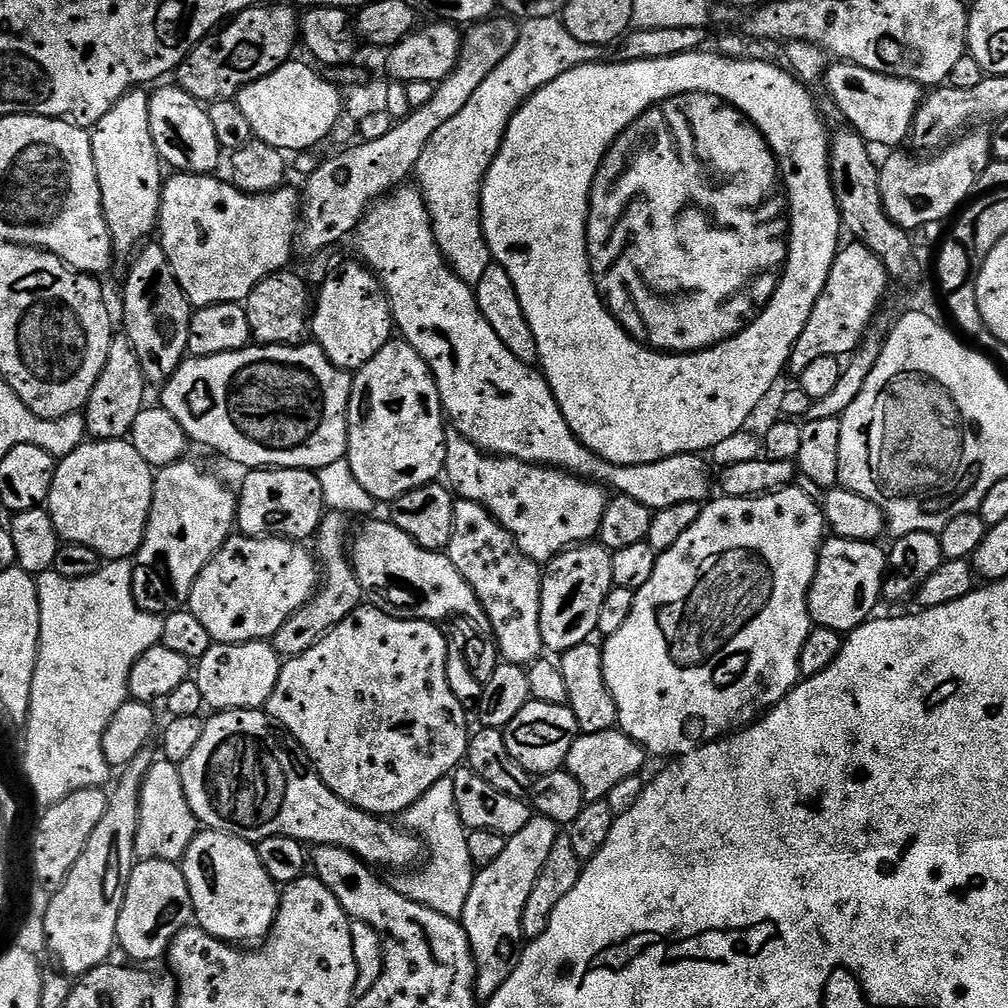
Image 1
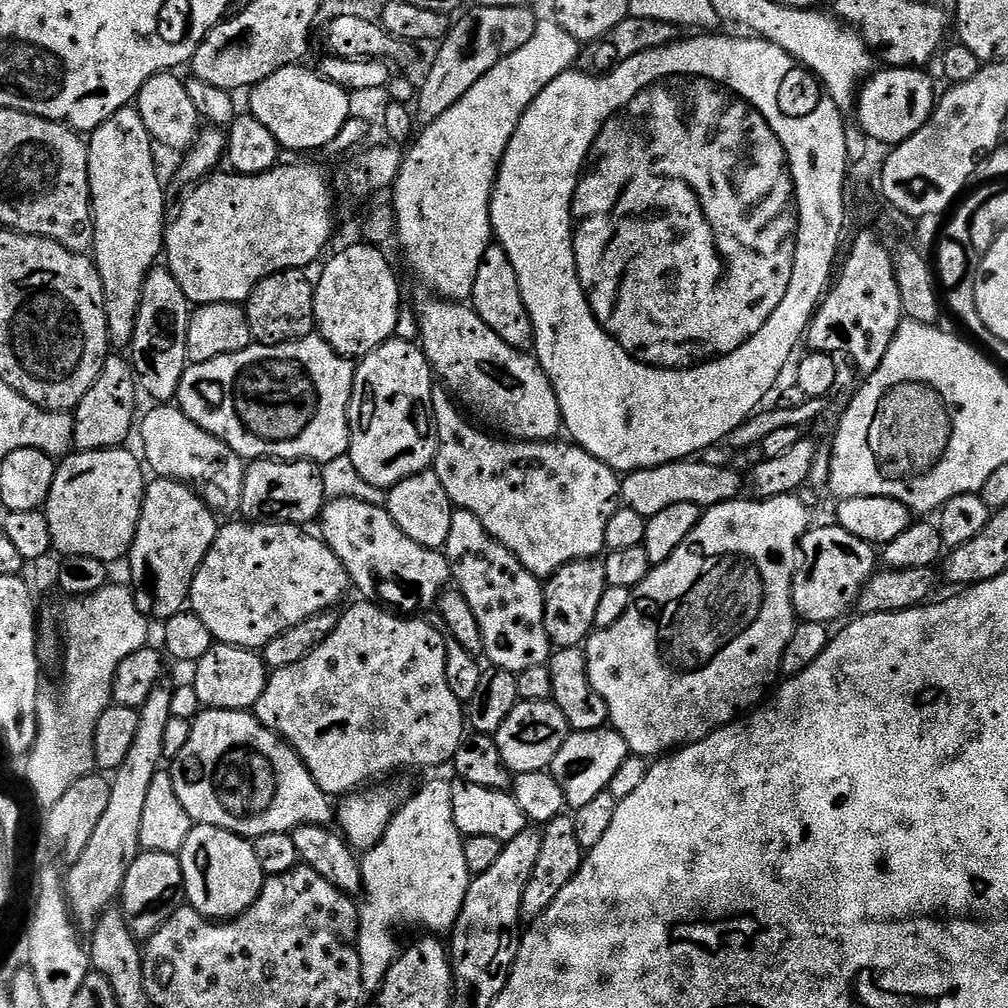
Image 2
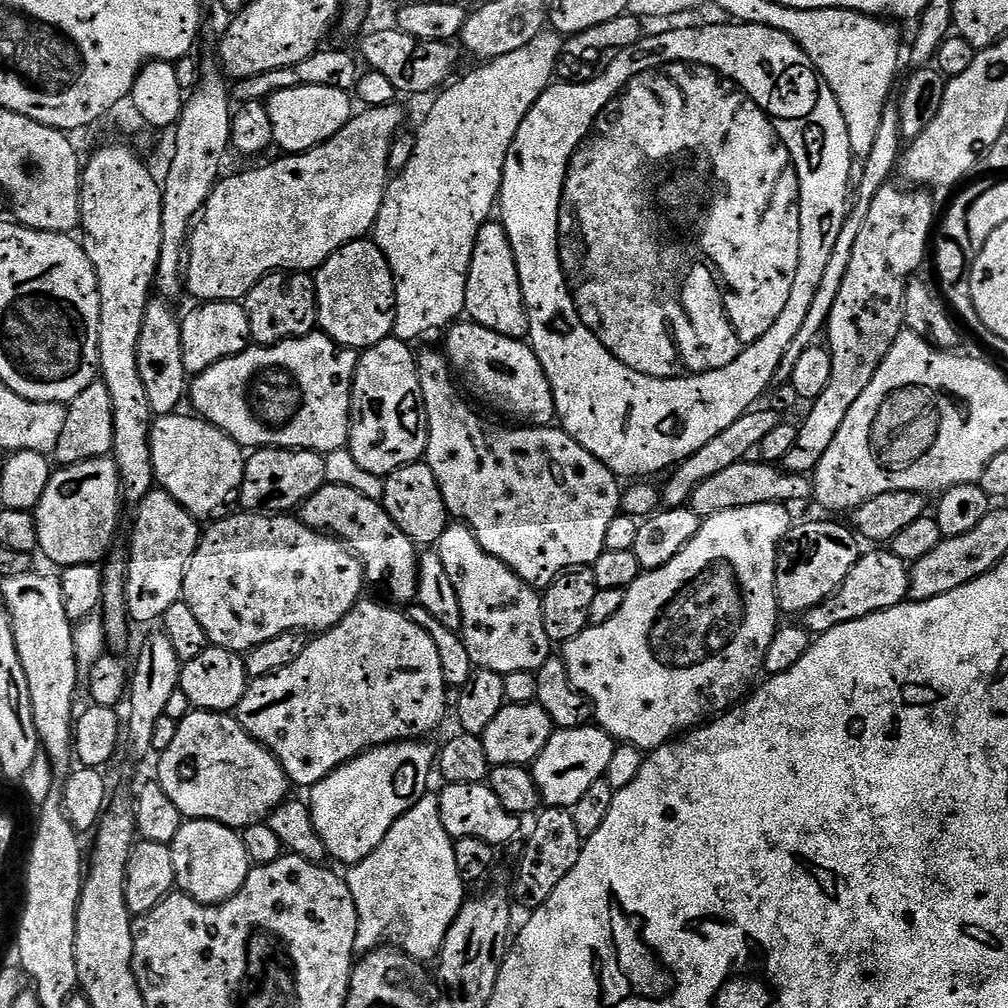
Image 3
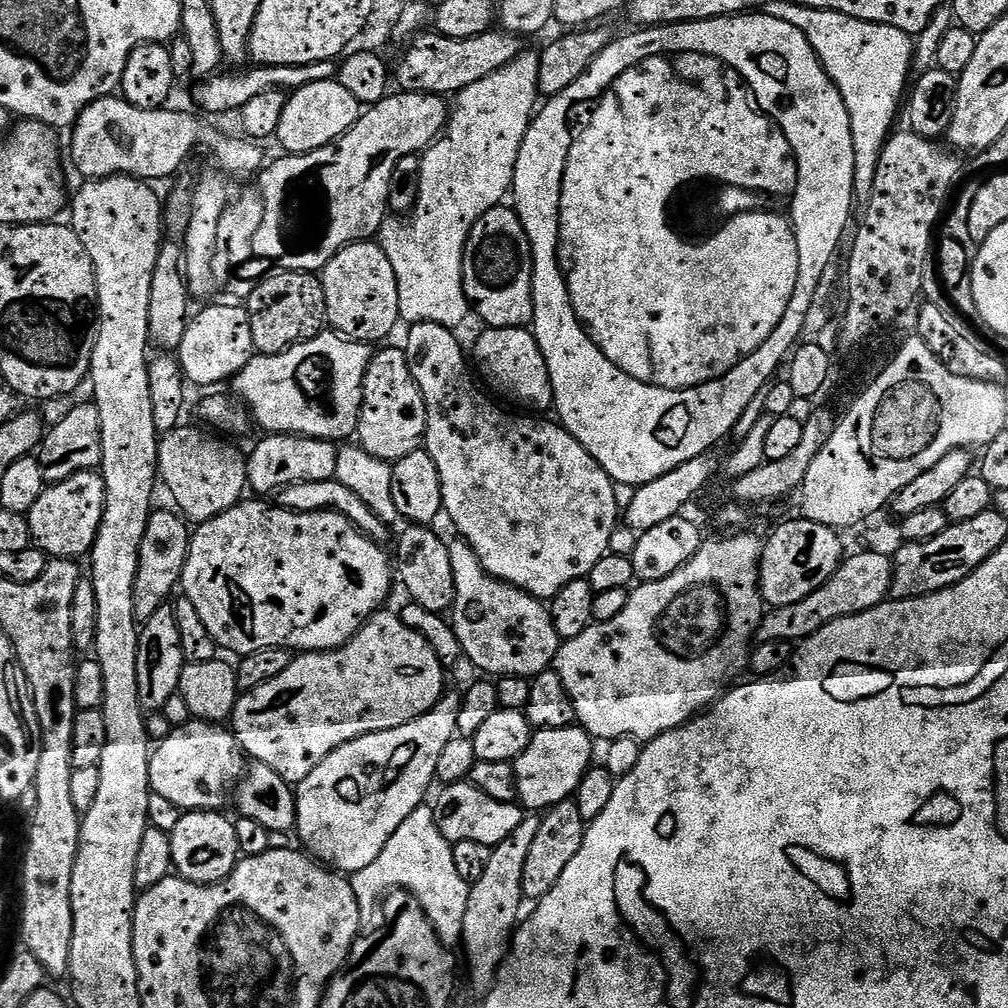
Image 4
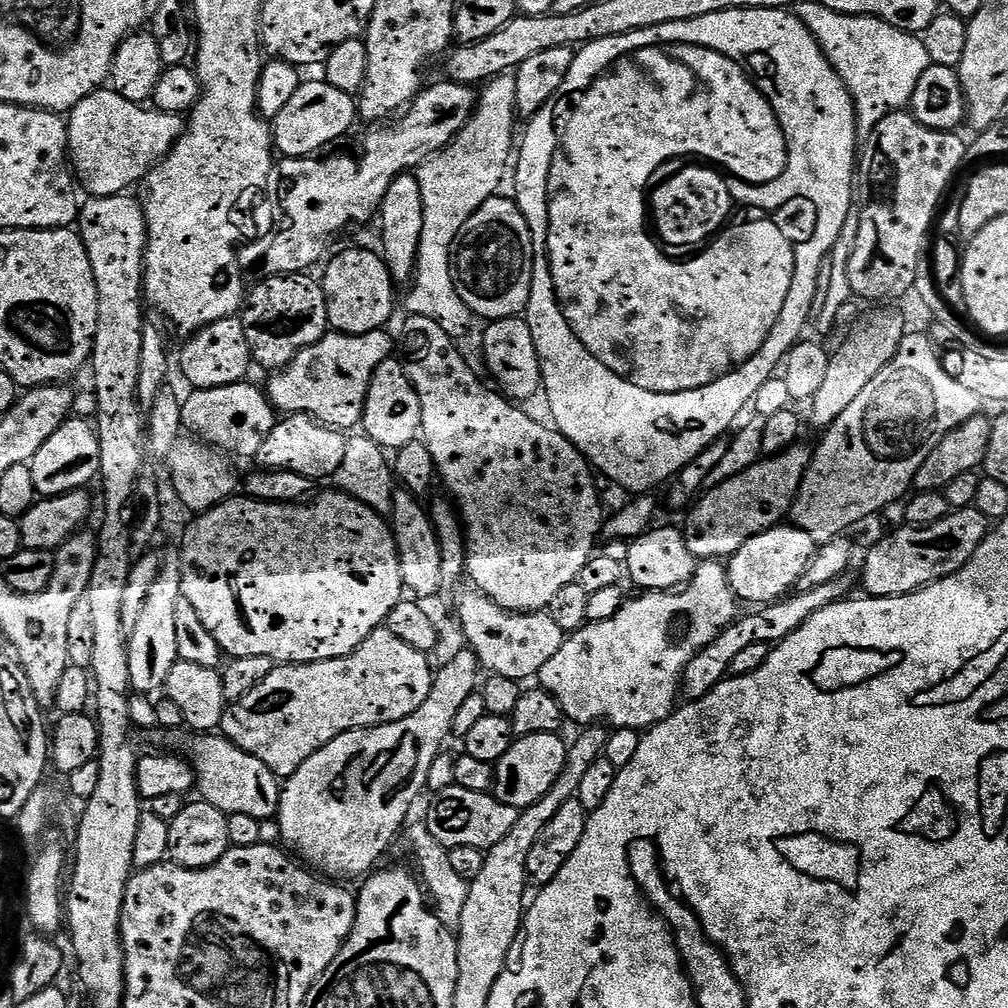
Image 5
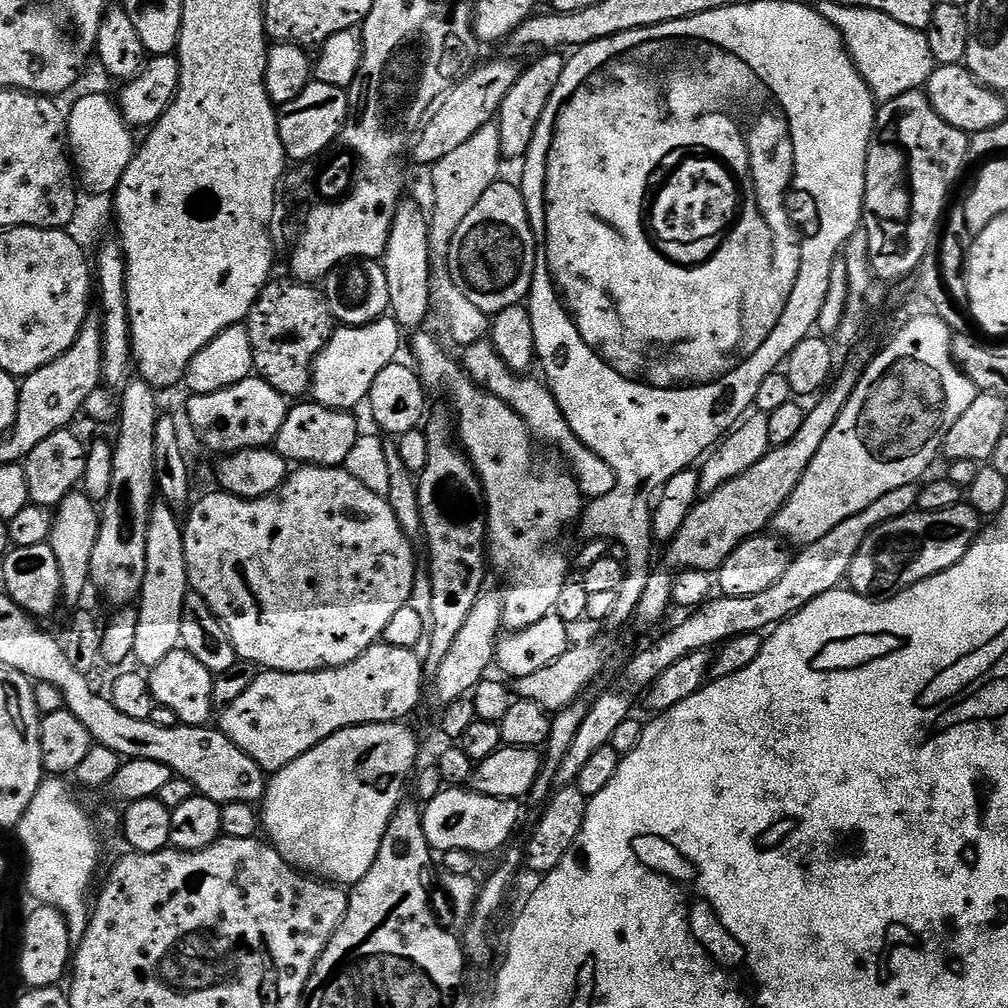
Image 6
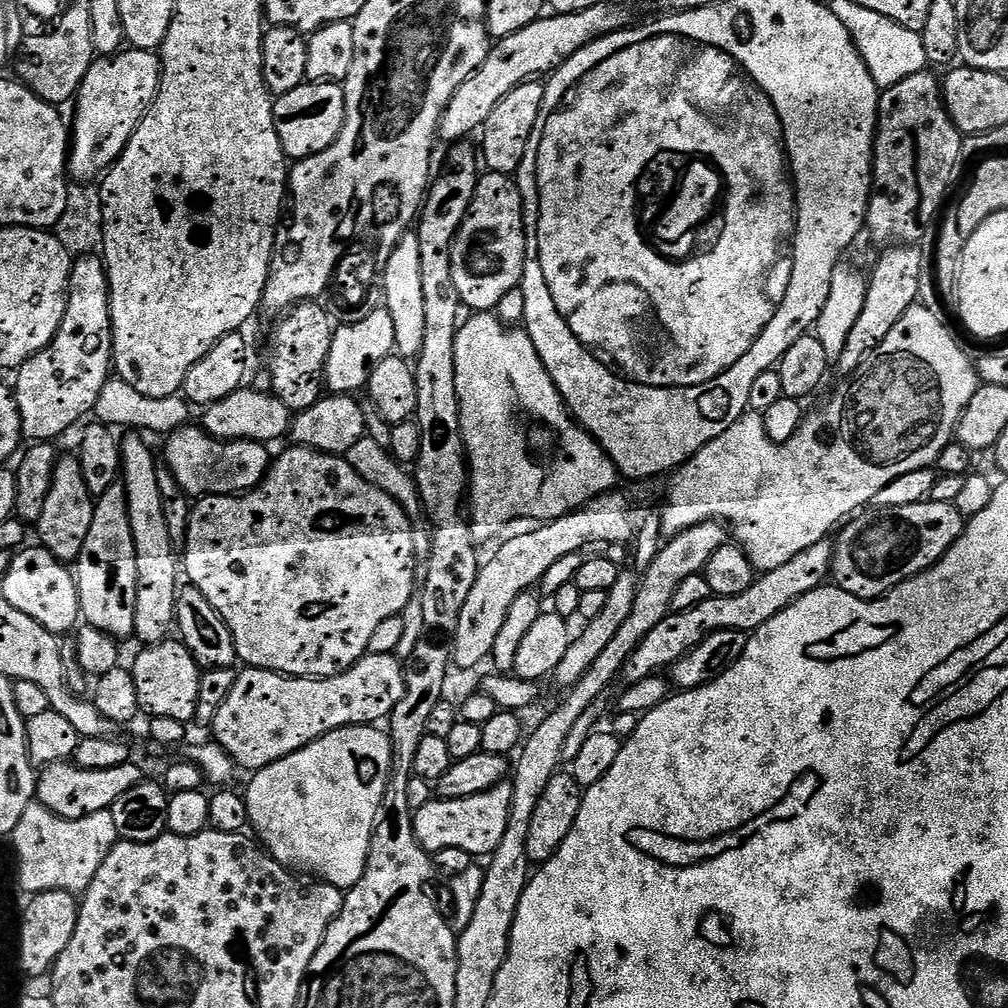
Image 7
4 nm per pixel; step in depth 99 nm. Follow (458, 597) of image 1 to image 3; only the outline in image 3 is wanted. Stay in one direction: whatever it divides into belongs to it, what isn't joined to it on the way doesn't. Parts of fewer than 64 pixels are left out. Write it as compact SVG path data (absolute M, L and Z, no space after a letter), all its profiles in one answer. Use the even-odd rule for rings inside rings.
M325 482L300 505L298 519L305 529L312 531L313 528L316 532L344 536L345 542L360 555L364 563L364 576L368 579L367 595L380 602L404 606L400 604L417 599L417 545L412 543L409 536L402 534L402 530L398 530L396 523L384 513L383 503L376 501L375 504L363 494L359 488Z

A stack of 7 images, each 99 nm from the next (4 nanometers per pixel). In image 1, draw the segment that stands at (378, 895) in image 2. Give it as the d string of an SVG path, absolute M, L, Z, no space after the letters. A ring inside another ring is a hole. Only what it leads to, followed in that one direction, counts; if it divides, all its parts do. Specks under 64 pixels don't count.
M444 777L436 782L418 802L414 802L414 806L402 814L402 822L410 832L419 835L427 847L430 846L432 856L419 868L399 873L399 877L393 879L393 888L444 917L461 919L476 870L469 858L468 830L457 812L452 777Z

